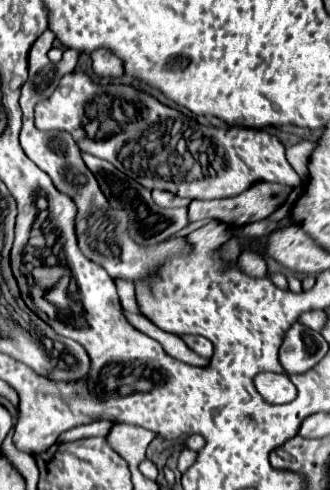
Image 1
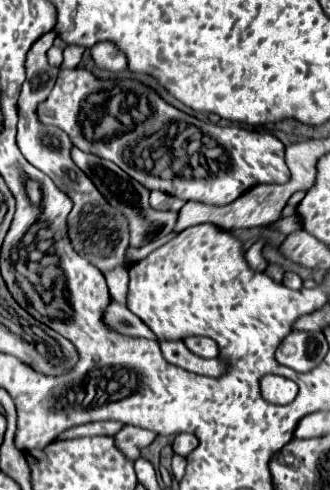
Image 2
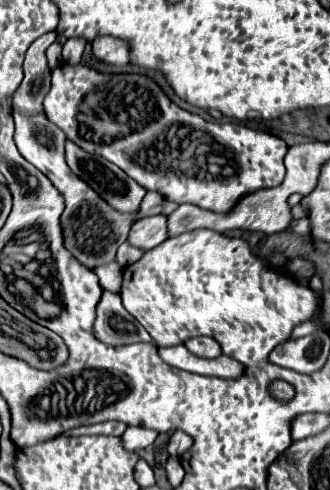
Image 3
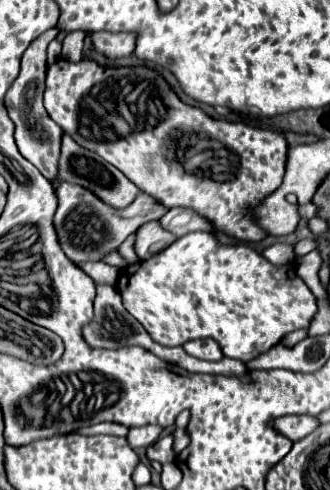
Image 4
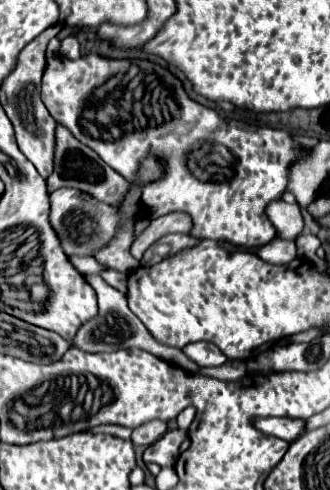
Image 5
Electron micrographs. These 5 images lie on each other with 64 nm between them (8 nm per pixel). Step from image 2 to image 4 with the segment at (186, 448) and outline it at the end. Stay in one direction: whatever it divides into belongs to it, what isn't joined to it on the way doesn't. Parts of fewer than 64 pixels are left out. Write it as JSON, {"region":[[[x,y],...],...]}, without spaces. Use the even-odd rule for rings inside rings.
{"region":[[[176,428],[172,434],[174,434],[174,452],[180,454],[190,444],[190,436],[182,428]]]}

